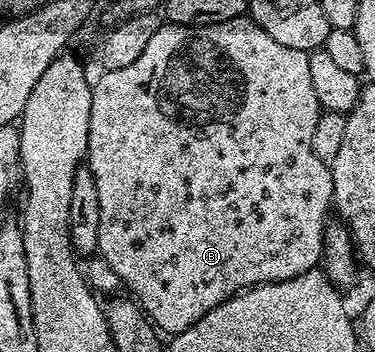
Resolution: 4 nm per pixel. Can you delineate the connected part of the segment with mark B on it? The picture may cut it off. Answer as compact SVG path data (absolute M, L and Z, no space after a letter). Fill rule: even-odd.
M242 16L242 17L238 17L238 18L237 18L237 19L233 19L233 20L232 20L232 21L226 21L226 22L225 22L225 23L221 23L221 24L220 24L220 25L172 25L172 24L170 24L170 23L163 23L163 24L160 24L160 26L159 26L159 29L158 29L158 31L156 31L156 32L155 32L155 34L154 34L154 35L153 35L153 39L149 39L149 43L148 43L148 45L146 45L146 46L145 46L145 51L141 51L141 55L140 55L140 57L139 57L139 58L138 58L138 59L137 59L137 60L135 60L135 61L134 61L134 62L133 62L133 63L129 63L129 67L117 67L117 68L116 68L116 69L108 69L108 70L106 70L106 71L103 71L103 72L100 72L100 74L101 74L101 75L100 75L100 77L99 77L99 82L98 82L98 81L97 81L97 80L96 80L96 81L95 81L95 82L94 82L94 85L93 85L93 88L92 88L92 91L91 91L91 114L90 114L90 115L89 115L89 135L88 135L88 136L87 136L87 156L86 156L86 158L85 158L85 165L86 165L86 168L88 168L88 169L90 169L90 170L91 170L91 174L92 174L92 175L93 175L93 183L95 183L95 184L96 184L96 185L97 185L97 199L98 199L98 201L99 201L99 202L101 202L101 227L100 227L100 228L99 228L99 248L98 248L98 250L97 250L97 253L98 253L98 256L100 256L100 257L103 257L103 258L104 258L104 259L105 259L105 263L109 263L109 267L113 267L113 271L117 271L117 275L118 275L118 276L119 276L119 279L120 279L120 282L121 282L121 285L122 285L122 288L123 288L123 289L124 289L124 290L126 290L126 292L127 292L127 293L128 293L128 294L130 294L130 296L131 296L131 297L132 297L132 298L134 298L134 300L136 300L136 301L138 301L138 303L139 303L139 307L140 307L140 309L142 309L142 310L143 310L143 312L144 312L144 313L146 313L146 314L147 314L147 317L148 317L148 318L149 318L149 319L150 319L150 321L151 321L151 324L152 324L152 325L154 325L154 326L155 326L155 328L156 328L156 330L159 330L159 331L162 331L162 332L163 332L163 333L164 333L164 334L167 334L167 335L174 335L174 334L176 334L176 333L180 333L180 332L181 332L181 331L185 331L185 330L186 330L186 329L188 329L188 328L189 328L189 327L193 327L193 323L197 323L197 319L201 319L201 315L205 315L205 314L206 314L206 313L208 313L208 312L209 312L209 311L213 311L213 307L217 307L217 306L218 306L218 305L220 305L220 304L221 304L221 303L225 303L225 302L226 302L226 301L228 301L228 300L229 300L229 298L231 298L231 297L236 297L236 295L238 295L238 293L242 293L242 292L243 292L243 290L245 290L245 289L251 289L251 288L253 288L253 286L254 286L254 285L264 285L264 284L265 284L265 283L277 283L277 282L278 282L278 281L284 281L284 280L285 280L285 279L293 279L293 278L294 278L294 277L296 277L296 276L297 276L297 275L301 275L301 274L302 274L302 273L304 273L304 272L305 272L305 271L309 271L309 270L310 270L310 269L313 269L313 268L316 268L316 266L318 266L318 265L319 265L319 264L320 264L320 262L322 262L322 260L323 260L323 233L324 233L324 232L325 232L325 230L327 230L327 223L328 223L328 220L329 220L329 214L327 214L327 208L328 208L328 209L329 209L329 210L330 210L330 209L331 209L331 208L332 208L332 205L333 205L333 198L334 198L334 195L335 195L335 192L334 192L334 191L333 191L333 179L332 179L332 178L331 178L331 171L330 171L330 168L329 168L329 165L328 165L328 162L325 162L325 161L322 161L322 160L321 160L321 159L317 159L317 155L316 155L316 154L315 154L315 152L314 152L314 151L313 151L313 131L314 131L314 129L315 129L315 128L316 128L316 127L317 127L317 119L318 119L318 118L319 118L319 115L320 115L320 112L321 112L321 106L320 106L320 103L319 103L319 100L318 100L318 99L317 99L317 94L316 94L316 93L315 93L315 92L313 92L313 82L312 82L312 81L311 81L311 78L310 78L310 76L309 76L309 53L308 53L308 51L297 51L297 50L296 50L296 49L294 49L294 48L293 48L293 47L285 47L285 43L277 43L277 39L273 39L273 35L265 35L265 31L264 31L264 30L263 30L263 28L261 28L261 26L259 26L259 25L258 25L258 23L257 23L257 22L255 22L255 21L253 21L253 20L250 20L250 19L248 19L248 18L247 18L247 17L246 17L246 16Z

